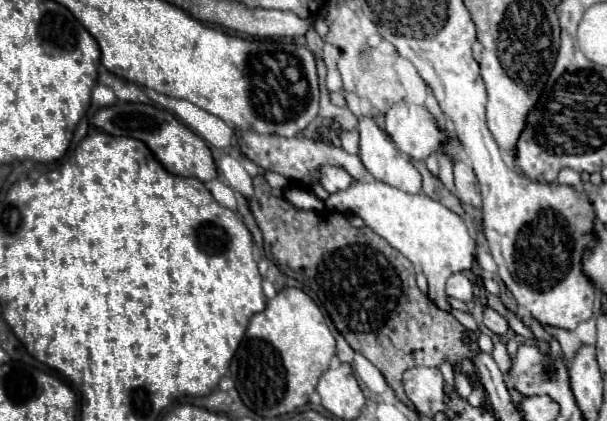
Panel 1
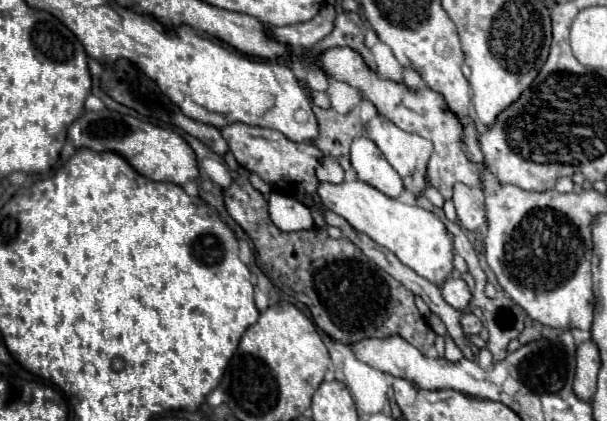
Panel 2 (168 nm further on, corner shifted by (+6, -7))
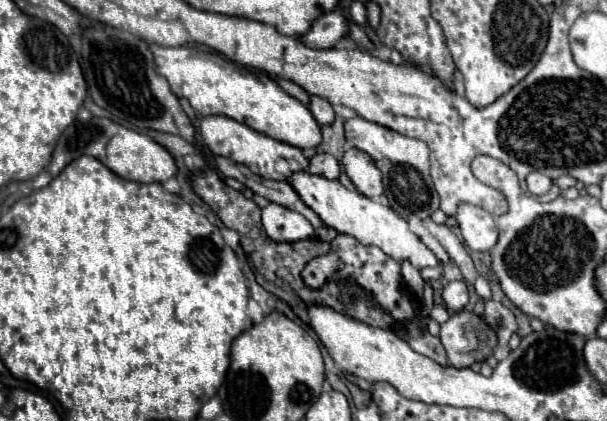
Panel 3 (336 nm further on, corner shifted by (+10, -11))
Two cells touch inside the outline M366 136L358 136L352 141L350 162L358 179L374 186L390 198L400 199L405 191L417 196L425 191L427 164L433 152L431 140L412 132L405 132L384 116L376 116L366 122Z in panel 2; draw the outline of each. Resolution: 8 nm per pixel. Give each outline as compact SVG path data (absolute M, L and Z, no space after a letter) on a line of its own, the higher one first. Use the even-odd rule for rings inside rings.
M376 116L374 120L366 122L368 138L378 146L379 151L392 165L395 172L402 177L403 188L417 196L425 191L425 175L427 175L427 164L433 152L431 140L412 132L405 132L398 128L394 122L387 120L384 116Z
M366 136L354 138L349 160L359 180L374 186L390 198L402 198L405 192L402 177L394 171L392 165L370 138Z

